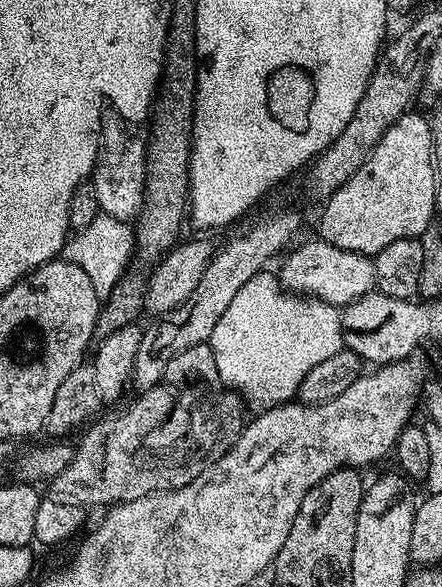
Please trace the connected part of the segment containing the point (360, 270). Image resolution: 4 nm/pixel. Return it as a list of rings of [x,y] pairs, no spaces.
[[[317,244],[302,245],[292,253],[285,254],[286,262],[280,272],[283,289],[339,307],[348,306],[366,293],[375,292],[376,271],[373,260],[367,254],[344,251],[335,245]]]

